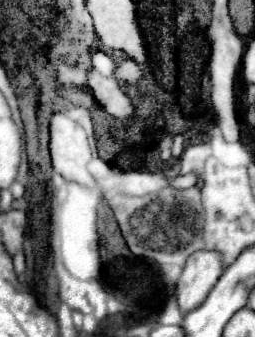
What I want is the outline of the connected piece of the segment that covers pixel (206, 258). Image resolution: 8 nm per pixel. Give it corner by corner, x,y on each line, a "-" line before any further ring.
195,251
187,259
187,265
177,281
177,301
181,311
191,311
203,303
209,295
211,287
217,283
219,275
223,275
223,259
219,259
219,251

